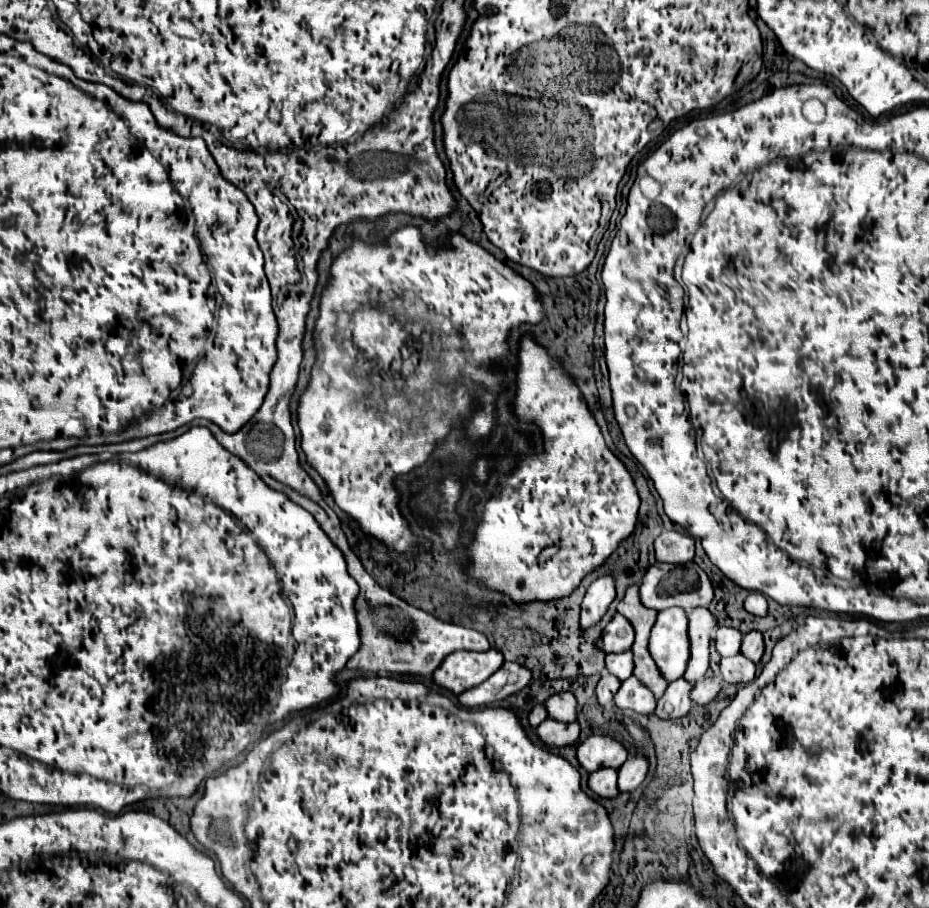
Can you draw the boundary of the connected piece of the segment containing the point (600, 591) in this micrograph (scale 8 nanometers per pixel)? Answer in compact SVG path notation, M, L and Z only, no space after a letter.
M604 574L602 578L594 580L586 590L582 600L582 618L580 624L584 628L594 626L608 610L610 602L616 598L616 578L614 574Z

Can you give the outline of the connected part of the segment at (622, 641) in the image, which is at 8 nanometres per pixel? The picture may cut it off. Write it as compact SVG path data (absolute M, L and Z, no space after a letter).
M616 612L602 632L602 650L624 652L624 650L630 650L632 642L634 642L634 628L630 626L628 618Z

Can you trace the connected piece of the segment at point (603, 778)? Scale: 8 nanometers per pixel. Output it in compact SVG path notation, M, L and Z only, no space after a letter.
M600 768L590 774L588 786L592 792L596 792L602 798L614 798L620 794L618 790L618 770L612 768Z

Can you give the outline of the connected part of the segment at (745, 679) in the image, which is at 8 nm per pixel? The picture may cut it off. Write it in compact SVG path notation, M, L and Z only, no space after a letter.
M742 654L720 660L720 674L730 684L748 684L756 676L756 664Z

